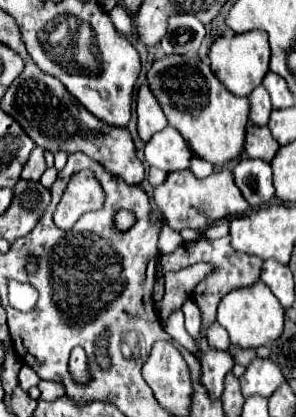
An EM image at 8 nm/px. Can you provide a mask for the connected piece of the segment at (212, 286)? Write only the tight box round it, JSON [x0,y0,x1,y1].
[159,237,263,333]

